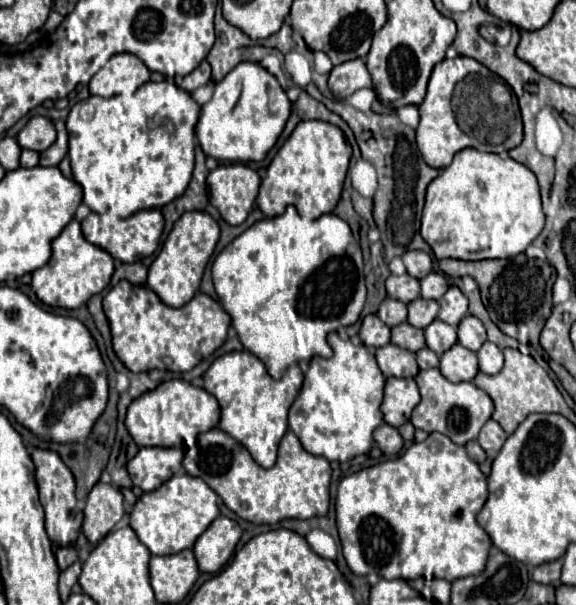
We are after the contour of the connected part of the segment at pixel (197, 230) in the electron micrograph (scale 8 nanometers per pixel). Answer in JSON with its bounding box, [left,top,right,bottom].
[146,212,220,308]

